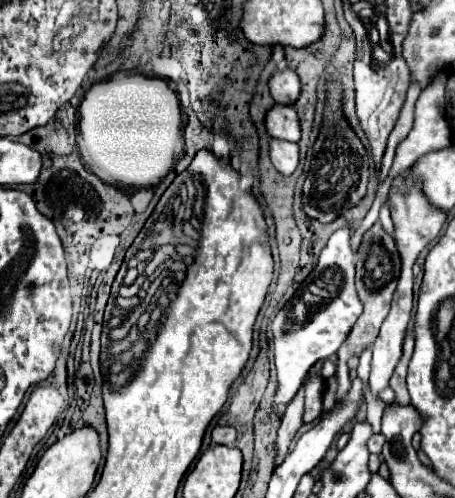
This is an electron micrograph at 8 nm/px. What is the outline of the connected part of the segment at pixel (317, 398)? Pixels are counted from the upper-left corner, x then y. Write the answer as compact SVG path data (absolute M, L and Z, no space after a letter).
M320 374L314 375L306 383L306 411L304 411L304 423L314 421L322 411L326 380Z

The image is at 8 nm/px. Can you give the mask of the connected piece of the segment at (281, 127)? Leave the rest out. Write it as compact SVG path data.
M274 105L266 115L266 129L270 137L298 143L302 129L300 129L300 117L294 107Z

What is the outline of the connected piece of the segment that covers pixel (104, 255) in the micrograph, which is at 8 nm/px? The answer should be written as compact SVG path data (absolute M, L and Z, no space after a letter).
M106 235L100 237L90 251L90 267L98 269L98 271L106 271L114 259L114 253L120 245L120 237L118 235Z

